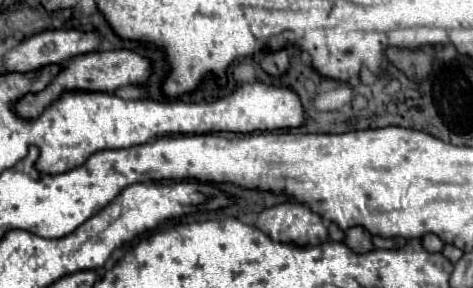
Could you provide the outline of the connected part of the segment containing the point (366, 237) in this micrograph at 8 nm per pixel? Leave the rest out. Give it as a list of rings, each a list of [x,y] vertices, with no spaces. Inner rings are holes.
[[[351,227],[351,229],[347,229],[345,231],[345,243],[355,253],[367,253],[367,251],[373,249],[371,235],[363,227]]]

